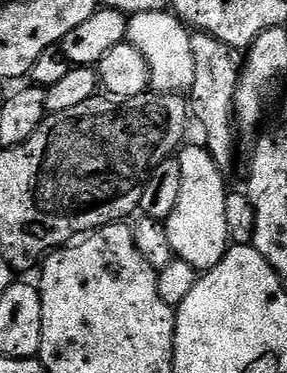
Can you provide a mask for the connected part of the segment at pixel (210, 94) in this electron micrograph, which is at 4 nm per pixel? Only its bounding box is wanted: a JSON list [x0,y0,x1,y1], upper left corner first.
[188,32,243,172]

